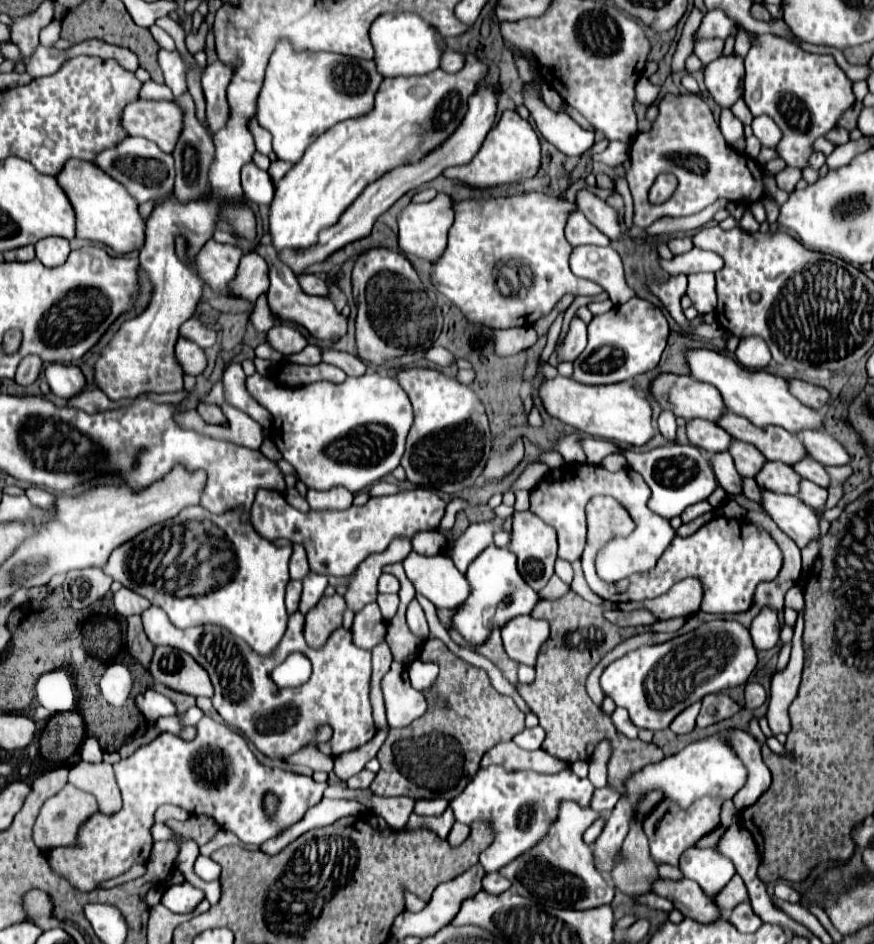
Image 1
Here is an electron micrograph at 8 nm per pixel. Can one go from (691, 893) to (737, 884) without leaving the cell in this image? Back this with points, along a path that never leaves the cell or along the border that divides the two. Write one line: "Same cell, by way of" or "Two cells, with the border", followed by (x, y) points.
Two cells, with the border (715, 898), (715, 901), (717, 902), (719, 909), (722, 909), (724, 911), (725, 917)

